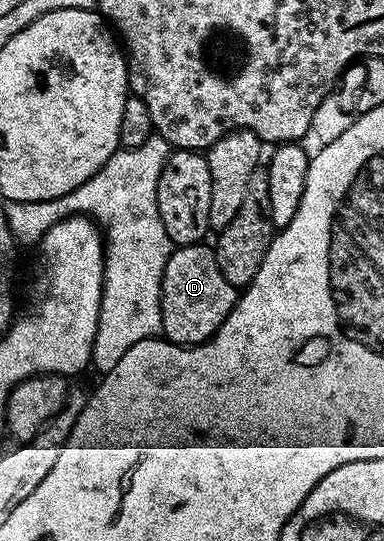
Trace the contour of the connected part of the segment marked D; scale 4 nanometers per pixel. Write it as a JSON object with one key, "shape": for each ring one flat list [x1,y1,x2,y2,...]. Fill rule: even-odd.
{"shape":[[208,244,178,245,165,260,161,276,161,333,172,345,204,345,235,307,238,286,223,279,217,254]]}

